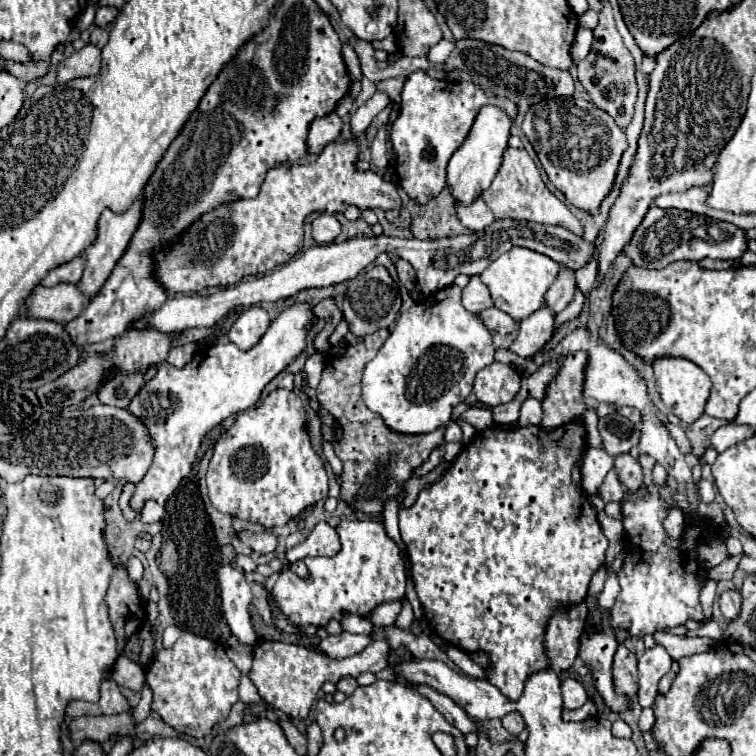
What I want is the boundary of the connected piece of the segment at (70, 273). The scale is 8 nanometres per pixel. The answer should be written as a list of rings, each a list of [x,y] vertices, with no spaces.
[[[76,256],[74,260],[52,268],[46,278],[40,282],[42,286],[56,286],[60,282],[78,282],[84,272],[84,256]]]

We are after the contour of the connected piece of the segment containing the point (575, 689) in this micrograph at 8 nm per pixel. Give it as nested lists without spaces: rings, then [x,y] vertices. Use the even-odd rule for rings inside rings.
[[[566,678],[562,682],[562,698],[564,698],[564,708],[576,710],[586,704],[588,694],[586,694],[582,682],[578,682],[576,678]]]

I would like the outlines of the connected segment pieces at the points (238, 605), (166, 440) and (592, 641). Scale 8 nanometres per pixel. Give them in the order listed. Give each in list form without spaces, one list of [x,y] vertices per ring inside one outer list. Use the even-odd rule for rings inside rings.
[[[220,566],[218,584],[220,584],[224,618],[230,626],[232,636],[236,636],[240,644],[254,646],[258,638],[256,638],[256,632],[252,626],[252,618],[248,614],[248,606],[252,602],[252,592],[250,592],[250,586],[248,586],[244,574],[236,568]]]
[[[292,304],[272,320],[268,332],[250,350],[240,350],[234,344],[214,344],[206,350],[198,350],[194,360],[184,368],[174,368],[166,362],[158,368],[158,374],[140,390],[138,396],[132,398],[128,406],[128,410],[148,426],[156,444],[152,466],[144,480],[136,484],[136,492],[130,502],[136,512],[146,500],[154,500],[158,504],[168,500],[180,480],[190,474],[204,434],[228,416],[254,406],[264,386],[306,350],[308,334],[314,330],[316,322],[318,318],[314,316],[312,304]]]
[[[612,630],[592,632],[590,636],[580,638],[578,656],[592,670],[596,690],[604,698],[606,706],[612,712],[622,714],[622,712],[630,710],[630,696],[620,696],[612,684],[612,658],[614,658],[616,648],[618,648],[618,644],[616,644]]]

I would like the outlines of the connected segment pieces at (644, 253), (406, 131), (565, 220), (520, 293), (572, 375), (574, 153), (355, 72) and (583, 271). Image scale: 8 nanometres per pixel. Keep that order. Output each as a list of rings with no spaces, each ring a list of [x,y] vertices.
[[[650,206],[644,220],[636,228],[632,240],[624,246],[622,254],[630,258],[632,264],[648,270],[666,268],[678,260],[700,262],[702,258],[722,258],[722,260],[738,260],[746,250],[746,234],[728,222],[718,222],[706,216],[698,216],[682,210],[662,210],[658,206]]]
[[[416,70],[408,76],[408,80],[404,82],[404,90],[400,94],[400,114],[390,128],[390,142],[396,152],[394,172],[398,176],[398,184],[404,188],[410,200],[424,206],[442,192],[446,164],[456,152],[456,148],[464,144],[484,104],[504,108],[504,112],[512,116],[512,124],[514,124],[518,116],[516,104],[500,96],[486,96],[472,82],[434,80],[424,70]]]
[[[506,148],[504,150],[504,160],[500,164],[500,170],[492,182],[492,186],[482,194],[482,200],[486,206],[492,210],[496,220],[504,218],[514,218],[514,220],[530,220],[530,222],[540,222],[540,224],[554,224],[568,228],[576,236],[584,234],[582,224],[576,220],[576,216],[562,204],[542,182],[540,170],[536,168],[534,160],[528,156],[526,150],[514,150]]]
[[[514,246],[510,252],[502,254],[498,260],[494,260],[482,274],[480,280],[488,286],[494,306],[506,314],[510,314],[516,322],[528,318],[532,312],[540,310],[544,306],[544,294],[554,282],[556,274],[560,270],[560,264],[552,258],[538,254],[528,248]]]
[[[572,352],[566,356],[556,380],[548,386],[548,396],[542,400],[542,428],[558,428],[584,414],[584,368],[588,352]]]
[[[550,98],[530,106],[522,130],[534,146],[550,182],[566,200],[586,214],[598,214],[602,200],[614,186],[624,148],[628,148],[624,130],[616,126],[612,116],[582,98]]]
[[[344,44],[344,62],[346,62],[346,68],[348,68],[350,80],[352,80],[354,84],[358,84],[358,82],[360,82],[360,78],[362,78],[360,62],[358,62],[358,56],[356,56],[354,48],[352,48],[352,46],[348,46],[348,44]]]
[[[596,260],[594,262],[590,262],[588,266],[584,266],[584,268],[580,268],[580,270],[576,270],[576,286],[578,286],[578,290],[584,294],[584,298],[586,298],[586,302],[584,302],[584,306],[588,306],[588,296],[590,296],[590,290],[592,288],[596,288],[596,278],[598,278],[598,264],[596,264]]]

